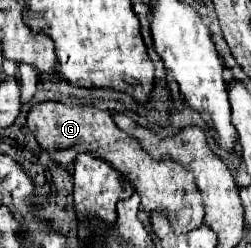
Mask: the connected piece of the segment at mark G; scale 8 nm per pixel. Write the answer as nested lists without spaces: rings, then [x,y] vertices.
[[[41,101],[31,105],[27,125],[35,139],[41,143],[41,147],[47,149],[51,159],[59,165],[71,167],[75,155],[81,151],[97,153],[101,159],[111,163],[117,171],[127,175],[135,185],[135,191],[139,191],[141,209],[147,213],[153,209],[165,211],[175,231],[191,231],[203,221],[203,197],[195,185],[193,171],[167,155],[163,159],[153,159],[135,137],[127,135],[115,125],[109,111],[97,109],[93,105]]]

